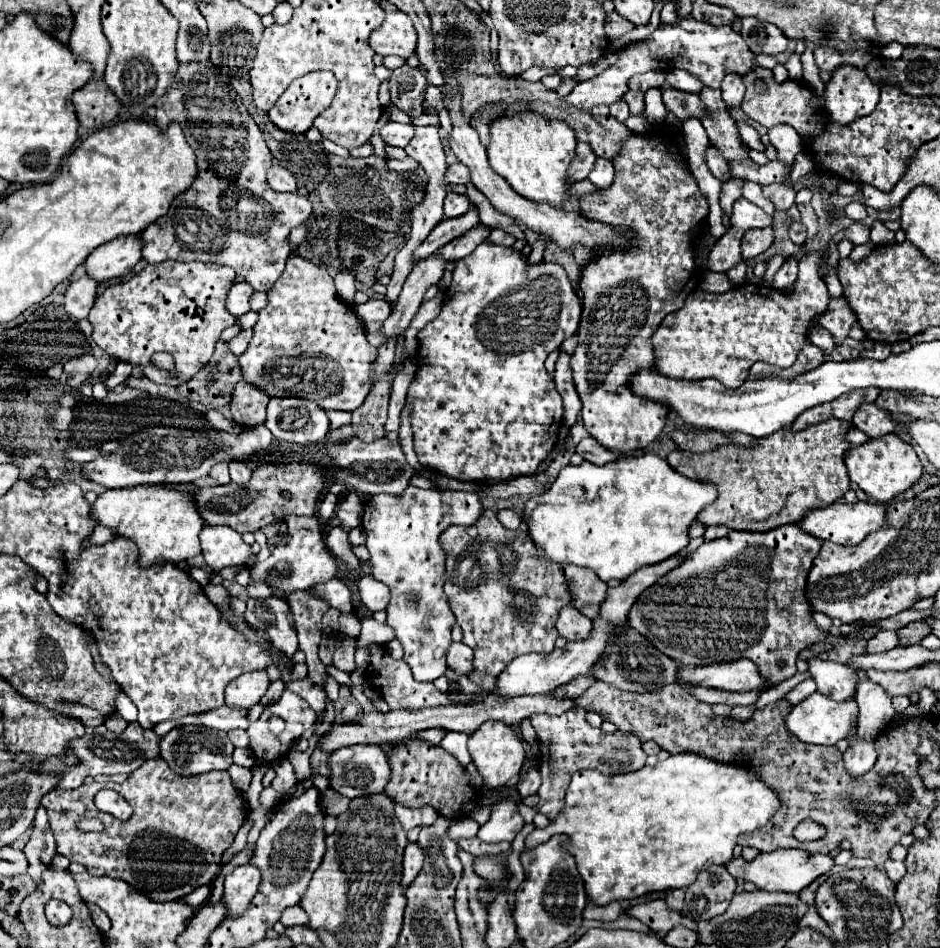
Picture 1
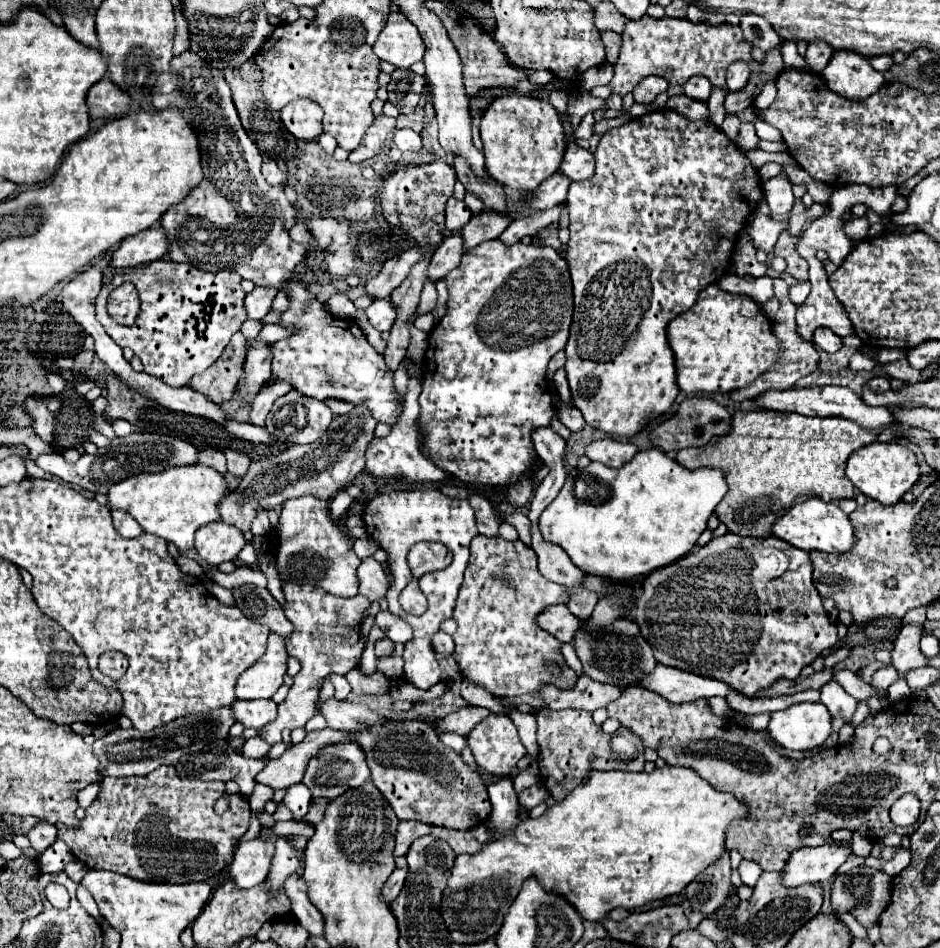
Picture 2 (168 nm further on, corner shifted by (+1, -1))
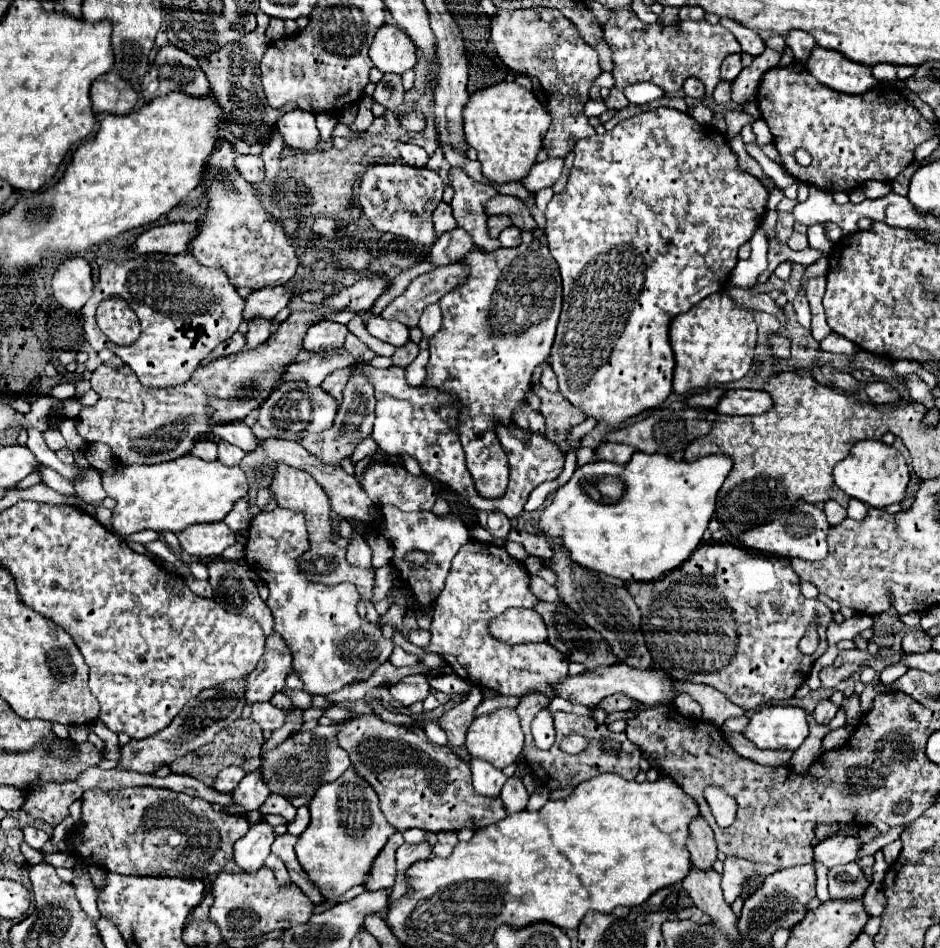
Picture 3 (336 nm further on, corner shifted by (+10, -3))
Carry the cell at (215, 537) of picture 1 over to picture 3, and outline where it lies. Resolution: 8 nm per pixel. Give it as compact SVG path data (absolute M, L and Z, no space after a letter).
M224 522L196 524L176 534L184 552L196 558L218 558L236 542L236 534Z

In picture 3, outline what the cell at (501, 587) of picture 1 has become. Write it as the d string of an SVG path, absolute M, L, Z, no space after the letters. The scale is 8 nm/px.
M478 540L464 544L452 560L446 588L436 598L430 626L432 640L426 652L442 656L452 670L470 684L496 690L504 696L524 696L528 690L534 690L552 698L550 684L564 680L570 660L564 660L548 642L508 646L492 640L488 634L490 620L510 606L532 608L532 604L538 604L538 598L528 588L528 580L526 568L504 548Z

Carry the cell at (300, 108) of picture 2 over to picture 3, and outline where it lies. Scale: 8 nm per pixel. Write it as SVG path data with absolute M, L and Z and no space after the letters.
M292 110L278 118L278 130L282 132L288 146L298 150L314 150L320 142L316 120L312 112Z

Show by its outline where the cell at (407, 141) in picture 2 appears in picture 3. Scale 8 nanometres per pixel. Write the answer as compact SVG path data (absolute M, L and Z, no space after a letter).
M398 144L402 162L414 168L424 168L428 164L428 154L424 152L424 148L420 146L412 146L412 144Z

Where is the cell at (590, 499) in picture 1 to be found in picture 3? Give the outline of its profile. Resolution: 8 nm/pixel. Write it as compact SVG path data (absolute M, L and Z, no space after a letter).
M636 452L628 464L590 462L578 466L566 486L558 488L554 502L542 510L540 528L546 540L560 536L576 564L616 576L624 582L654 582L678 568L700 544L716 510L716 494L732 470L732 458L710 454L694 462L674 460L664 454Z

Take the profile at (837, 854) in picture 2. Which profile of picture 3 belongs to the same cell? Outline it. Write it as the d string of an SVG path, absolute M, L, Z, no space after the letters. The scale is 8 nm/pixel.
M834 834L826 840L820 840L814 846L814 860L820 860L826 864L826 868L848 864L858 860L858 850L864 846L864 842L856 836L842 836Z

